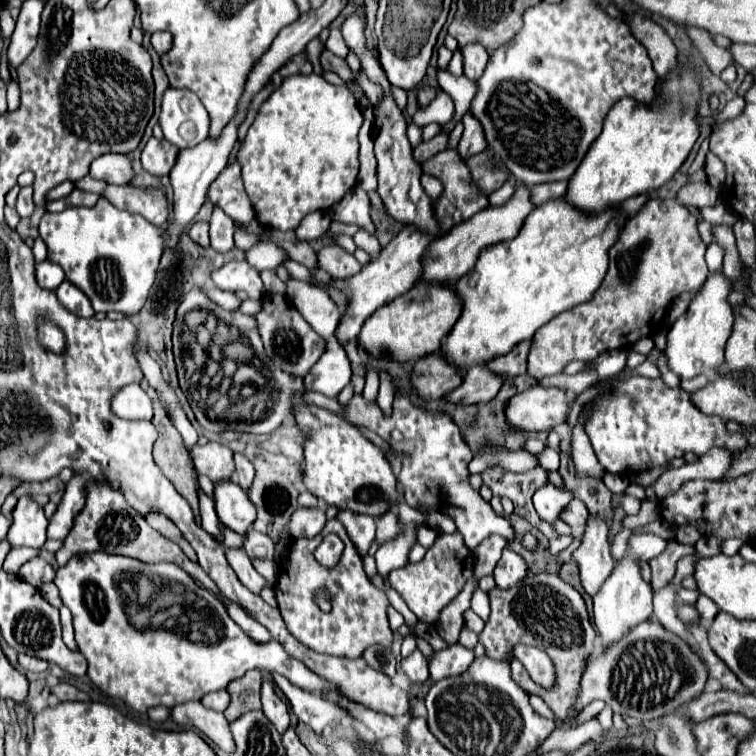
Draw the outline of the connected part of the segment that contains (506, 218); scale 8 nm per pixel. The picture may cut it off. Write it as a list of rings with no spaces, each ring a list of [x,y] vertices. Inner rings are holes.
[[[517,185],[511,199],[499,207],[487,207],[479,211],[479,215],[473,215],[467,219],[467,223],[459,223],[453,227],[445,237],[431,243],[431,249],[427,253],[427,259],[423,259],[423,277],[425,281],[439,281],[439,283],[455,283],[467,271],[471,271],[477,263],[479,251],[493,247],[495,243],[513,239],[519,233],[519,227],[523,225],[523,219],[535,209],[531,203],[531,189],[527,185]]]

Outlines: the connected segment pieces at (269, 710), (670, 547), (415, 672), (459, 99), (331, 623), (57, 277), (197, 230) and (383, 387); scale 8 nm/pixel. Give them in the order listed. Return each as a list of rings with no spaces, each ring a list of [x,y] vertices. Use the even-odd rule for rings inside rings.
[[[269,679],[263,681],[261,701],[263,701],[263,709],[261,709],[261,711],[263,711],[265,717],[275,725],[275,729],[283,735],[283,731],[287,731],[287,725],[289,725],[289,711],[287,711],[285,701],[281,701],[281,699],[275,695],[273,683],[271,683]]]
[[[669,541],[667,543],[667,549],[657,557],[657,559],[651,559],[651,571],[653,571],[653,589],[661,589],[665,587],[673,575],[675,575],[675,569],[677,569],[677,561],[685,555],[691,555],[695,551],[693,545],[683,545],[679,541]]]
[[[417,649],[409,657],[401,659],[401,669],[409,675],[411,683],[425,683],[429,679],[427,659],[423,659],[423,653]]]
[[[437,67],[437,81],[441,85],[441,89],[451,95],[453,103],[455,103],[455,117],[453,121],[459,123],[461,121],[461,115],[467,113],[469,105],[471,105],[471,99],[475,97],[475,91],[477,91],[477,85],[473,81],[469,81],[467,77],[457,77],[441,67]]]
[[[333,519],[327,521],[323,531],[313,539],[291,539],[289,541],[289,553],[285,551],[285,557],[281,561],[277,583],[273,585],[281,617],[287,625],[287,631],[305,647],[323,653],[323,655],[335,655],[335,657],[347,657],[347,659],[359,659],[363,657],[363,651],[371,645],[391,647],[393,643],[393,631],[389,627],[387,607],[389,601],[383,591],[377,589],[369,577],[363,571],[361,555],[357,553],[355,545],[347,537],[345,527]],[[337,533],[345,545],[343,557],[337,567],[325,569],[319,567],[319,563],[313,557],[315,547],[323,541],[325,535]],[[323,587],[331,593],[333,611],[323,613],[315,601],[313,593]]]
[[[49,259],[35,263],[35,277],[41,289],[47,291],[55,291],[63,281],[65,281],[65,273],[57,263],[51,263]]]
[[[197,221],[191,229],[189,229],[189,237],[199,243],[201,247],[207,247],[209,245],[209,223],[205,221]]]
[[[381,371],[379,379],[381,379],[381,385],[379,385],[377,403],[385,411],[385,415],[389,415],[391,413],[391,403],[393,403],[393,377],[389,373]]]

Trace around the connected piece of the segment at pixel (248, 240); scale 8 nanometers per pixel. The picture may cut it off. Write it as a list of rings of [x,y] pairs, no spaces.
[[[237,225],[237,231],[235,231],[235,247],[247,251],[257,239],[259,239],[259,235],[247,235],[243,231],[243,225]]]

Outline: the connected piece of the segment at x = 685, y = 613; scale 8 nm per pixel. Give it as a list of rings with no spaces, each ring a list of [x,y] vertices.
[[[679,603],[679,605],[677,605],[677,615],[679,615],[679,619],[681,619],[681,621],[685,621],[685,623],[693,623],[693,621],[697,621],[697,619],[699,619],[699,615],[697,615],[695,607],[685,605],[685,603]]]

